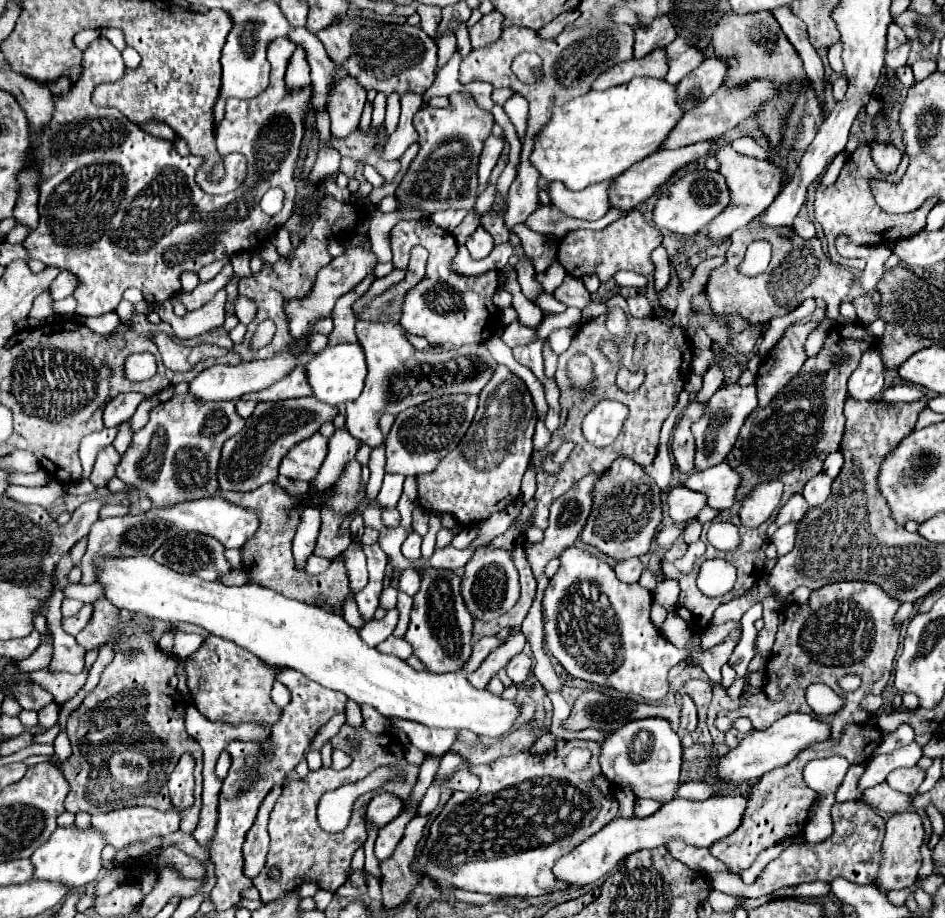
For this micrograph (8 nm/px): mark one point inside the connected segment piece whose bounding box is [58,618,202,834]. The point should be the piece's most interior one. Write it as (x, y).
(132, 708)

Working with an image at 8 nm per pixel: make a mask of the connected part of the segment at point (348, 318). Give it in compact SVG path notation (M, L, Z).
M374 270L368 272L368 276L348 294L344 294L344 298L340 298L332 310L332 318L334 318L334 330L330 332L330 336L336 336L336 344L338 342L356 342L356 334L354 334L354 312L352 312L352 304L364 296L364 292L370 288L370 284L374 282Z

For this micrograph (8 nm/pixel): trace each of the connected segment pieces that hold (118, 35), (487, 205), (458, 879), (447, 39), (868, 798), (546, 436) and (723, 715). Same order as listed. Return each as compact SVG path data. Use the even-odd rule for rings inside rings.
M102 28L100 30L104 38L108 38L118 50L124 50L126 48L126 42L124 42L124 36L122 36L122 30L120 28Z
M488 184L488 188L478 196L474 210L480 212L480 214L488 212L492 208L492 204L494 204L494 198L496 198L496 184Z
M572 740L562 750L548 754L516 754L494 760L484 766L470 766L470 772L480 778L480 788L476 792L454 792L446 802L442 812L432 822L428 840L418 858L418 870L428 874L438 882L442 892L452 888L462 888L468 892L482 892L492 896L542 896L550 892L566 890L570 884L552 874L552 866L558 858L572 852L580 842L602 830L614 820L618 810L618 800L610 794L602 794L592 778L602 774L598 764L600 744L594 740ZM584 746L592 750L590 766L582 772L568 772L564 768L564 756L574 748Z
M446 32L438 38L438 68L442 68L452 54L456 52L456 36L452 32Z
M886 782L866 788L864 790L864 802L870 804L874 810L882 810L882 812L892 812L892 814L904 814L910 810L912 804L912 796L892 790Z
M538 419L533 435L533 449L540 451L543 450L551 440L552 434L545 426L543 419Z
M834 582L810 594L806 604L784 604L780 610L780 624L772 656L766 666L768 684L764 684L762 694L768 700L760 700L760 692L748 696L744 706L738 710L722 710L716 716L716 728L726 732L732 726L732 720L746 716L752 720L756 730L770 728L778 718L788 712L806 712L812 714L812 708L806 704L804 692L810 684L822 682L842 694L846 704L832 716L824 720L832 726L834 738L840 736L846 724L860 724L870 714L860 708L860 702L868 694L880 694L892 674L892 660L898 650L900 628L894 624L894 616L900 608L896 598L888 598L882 586L872 582ZM844 674L858 674L862 684L856 692L844 694L838 688L838 678Z

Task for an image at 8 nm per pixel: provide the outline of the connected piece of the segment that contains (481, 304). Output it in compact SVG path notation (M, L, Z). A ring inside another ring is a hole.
M430 218L398 222L392 228L394 256L410 256L410 250L418 244L426 246L430 256L424 278L404 296L400 326L408 334L426 338L432 346L452 344L454 348L460 348L474 342L486 342L500 326L500 310L492 304L492 296L500 286L498 270L488 270L478 276L462 276L454 272L452 260L456 256L456 238L440 226L432 224Z

